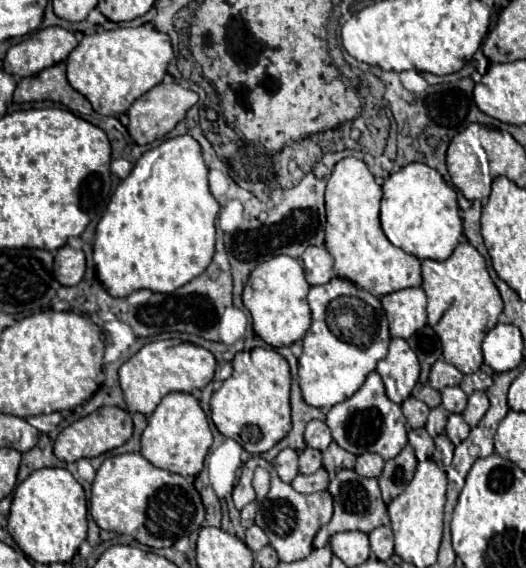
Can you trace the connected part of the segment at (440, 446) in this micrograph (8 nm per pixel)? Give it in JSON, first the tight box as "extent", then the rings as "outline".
{"extent":[432,434,455,468],"outline":[[[445,434],[434,438],[435,451],[432,459],[440,468],[446,468],[451,465],[455,446]]]}

